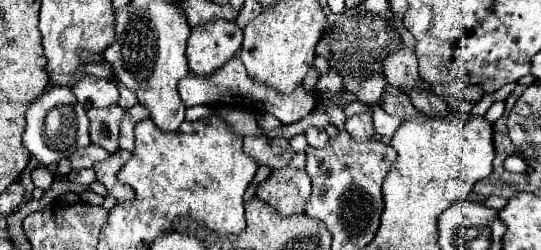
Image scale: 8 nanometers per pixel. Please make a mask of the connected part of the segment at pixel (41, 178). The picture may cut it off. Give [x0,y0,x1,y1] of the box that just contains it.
[33,166,53,190]

